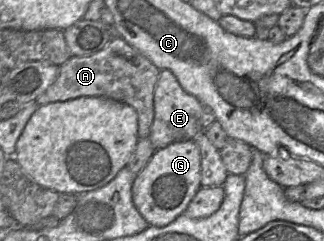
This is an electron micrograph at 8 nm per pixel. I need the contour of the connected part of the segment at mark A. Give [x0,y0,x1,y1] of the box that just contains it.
[35,38,160,139]

